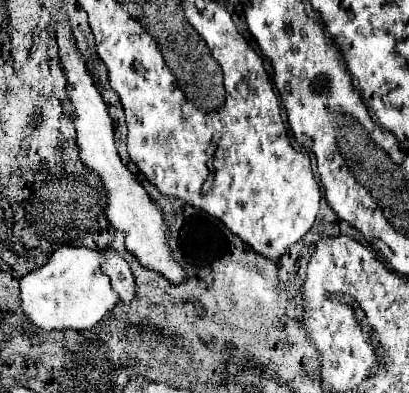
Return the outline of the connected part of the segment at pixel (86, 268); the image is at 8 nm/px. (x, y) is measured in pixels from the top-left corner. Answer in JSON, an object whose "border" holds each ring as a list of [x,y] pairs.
{"border":[[[61,247],[49,261],[27,275],[21,283],[21,307],[29,321],[45,331],[53,329],[91,329],[119,301],[103,273],[103,253],[87,247]]]}

